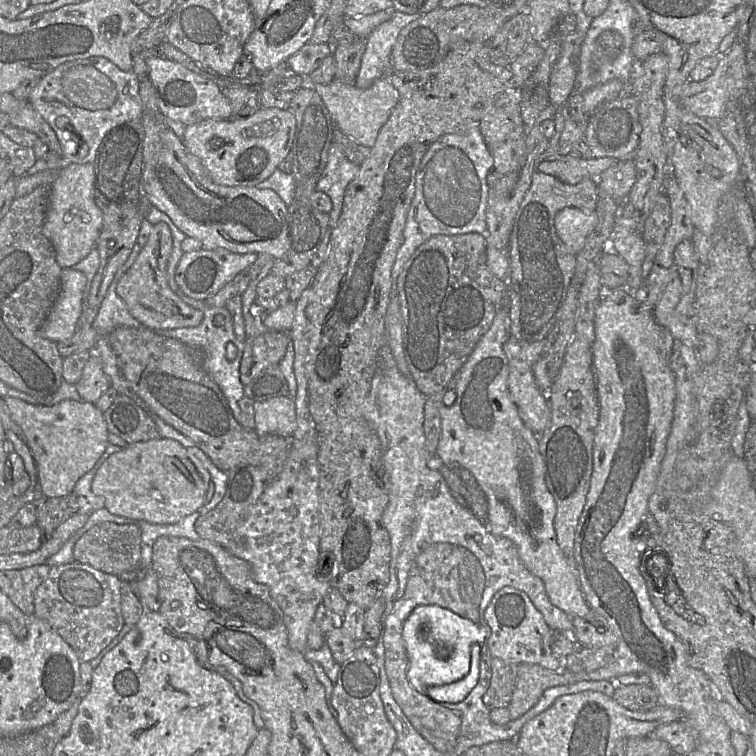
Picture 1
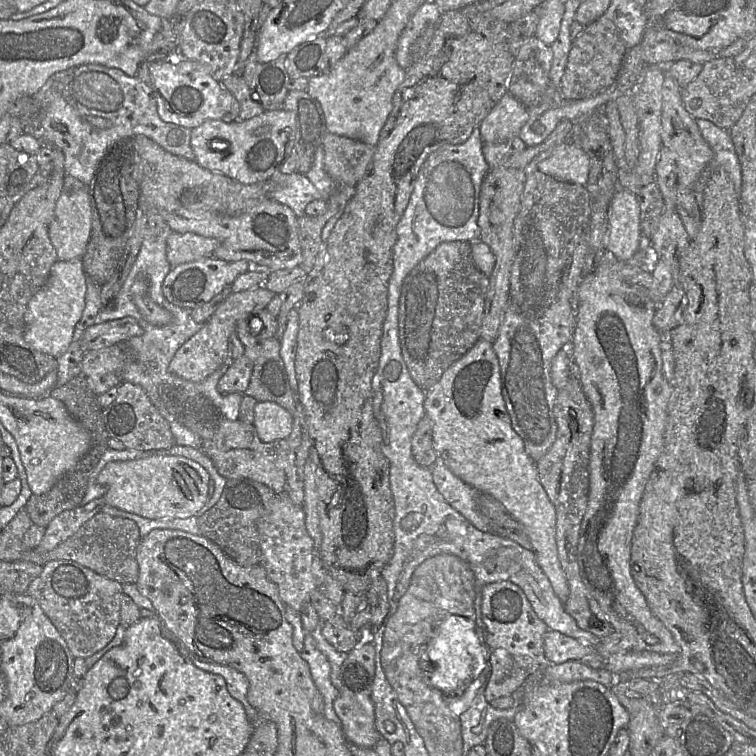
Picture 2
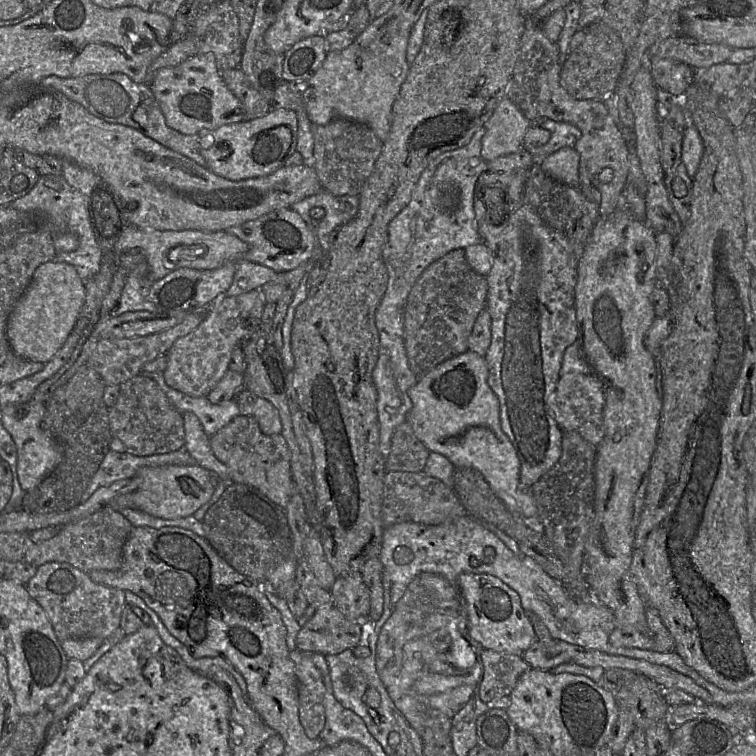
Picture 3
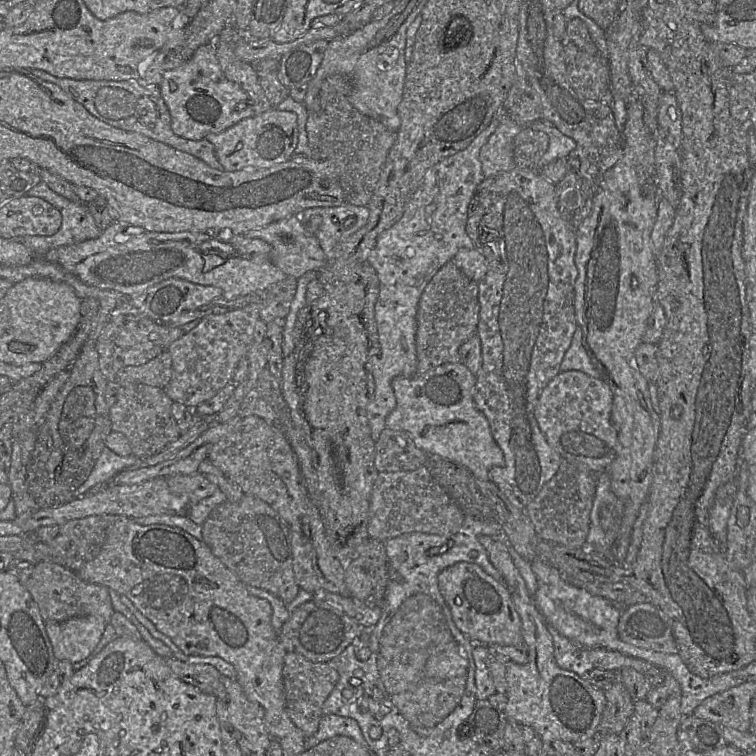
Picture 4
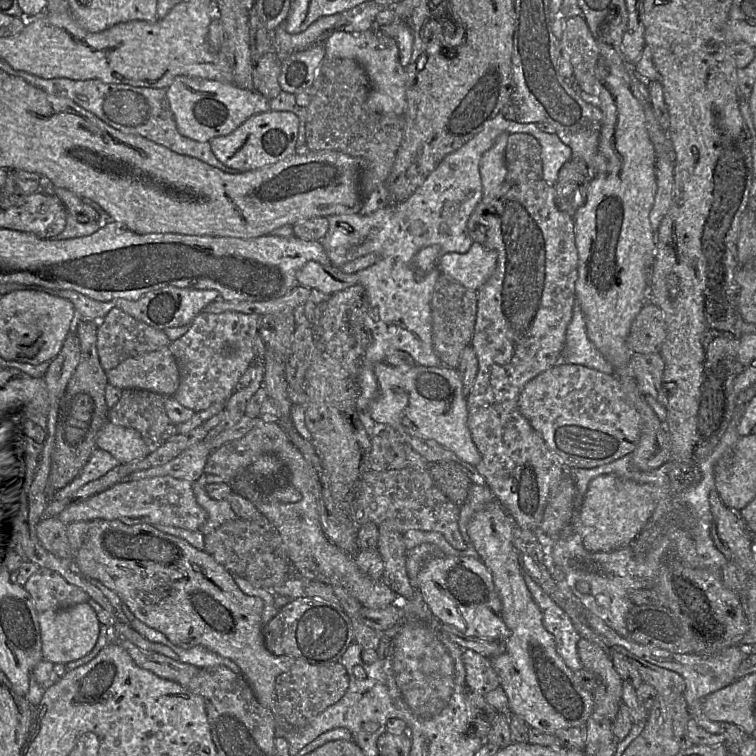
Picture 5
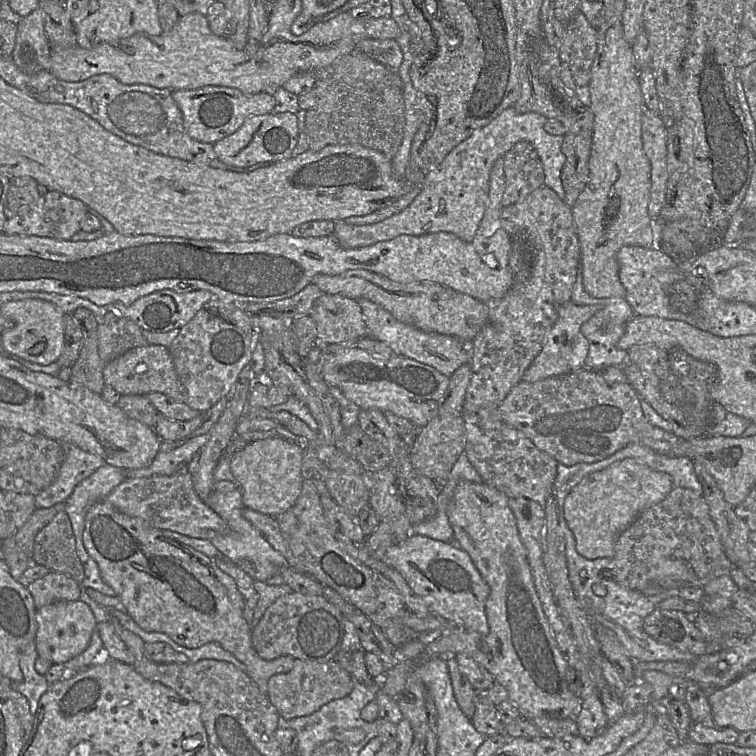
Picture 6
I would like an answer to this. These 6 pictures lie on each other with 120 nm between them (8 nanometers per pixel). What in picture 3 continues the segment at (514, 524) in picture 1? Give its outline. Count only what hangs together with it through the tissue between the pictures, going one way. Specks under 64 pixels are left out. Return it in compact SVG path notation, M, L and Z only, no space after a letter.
M467 350L464 353L461 353L457 356L454 356L442 362L441 364L434 367L431 371L429 371L426 375L419 377L418 382L409 389L408 394L412 401L412 408L407 415L406 422L408 422L412 426L413 431L417 438L424 443L424 445L429 449L430 452L436 452L444 455L447 459L449 459L452 462L452 464L456 468L472 468L480 472L484 479L489 484L492 491L499 499L503 501L504 504L509 506L511 510L518 510L519 515L522 516L526 521L529 521L529 526L540 527L537 515L537 507L531 495L531 492L529 490L522 490L519 486L520 461L513 444L511 443L508 436L503 432L501 428L499 400L495 393L490 388L490 386L488 385L487 378L488 378L488 367L485 357L480 356L479 354L471 350Z

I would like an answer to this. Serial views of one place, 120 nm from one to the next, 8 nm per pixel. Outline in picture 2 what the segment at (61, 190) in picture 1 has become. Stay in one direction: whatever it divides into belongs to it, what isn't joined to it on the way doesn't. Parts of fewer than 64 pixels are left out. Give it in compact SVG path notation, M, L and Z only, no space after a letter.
M88 187L63 191L55 206L48 234L57 260L81 259L91 237L92 211Z

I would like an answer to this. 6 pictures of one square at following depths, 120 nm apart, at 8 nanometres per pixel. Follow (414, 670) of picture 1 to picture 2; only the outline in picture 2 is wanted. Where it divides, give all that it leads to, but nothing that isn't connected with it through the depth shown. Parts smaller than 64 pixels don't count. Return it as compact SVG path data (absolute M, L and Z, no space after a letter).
M461 614L449 615L443 619L427 647L427 657L433 666L427 676L430 685L442 692L451 693L461 689L465 682L475 680L485 667L484 646L472 619Z

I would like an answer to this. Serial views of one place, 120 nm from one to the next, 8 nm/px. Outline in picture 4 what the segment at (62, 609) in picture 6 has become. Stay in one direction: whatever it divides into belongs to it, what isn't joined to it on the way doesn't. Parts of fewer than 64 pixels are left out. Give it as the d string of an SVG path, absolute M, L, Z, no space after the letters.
M98 616L76 617L64 622L45 621L46 633L51 642L54 656L58 661L67 660L72 664L91 655L100 642L106 625L104 619Z

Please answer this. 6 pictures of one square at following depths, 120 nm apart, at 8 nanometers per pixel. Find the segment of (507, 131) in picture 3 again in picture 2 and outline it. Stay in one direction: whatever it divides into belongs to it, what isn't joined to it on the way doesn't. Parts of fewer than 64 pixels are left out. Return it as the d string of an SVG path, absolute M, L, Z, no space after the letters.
M506 93L479 125L483 143L503 143L519 136L528 118L526 107Z

